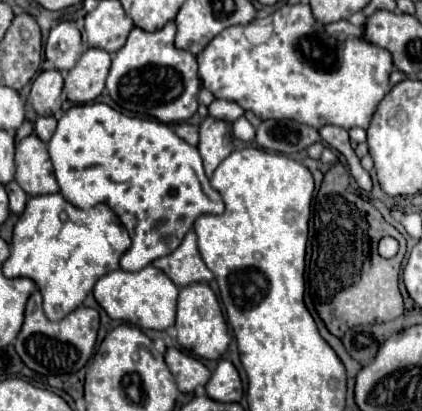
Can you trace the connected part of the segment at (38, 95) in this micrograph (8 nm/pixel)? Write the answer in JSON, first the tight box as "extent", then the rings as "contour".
{"extent":[29,69,63,115],"contour":[[[49,69],[41,71],[39,77],[31,85],[29,101],[33,109],[39,115],[55,115],[61,111],[61,89],[63,89],[63,77],[59,71]]]}

